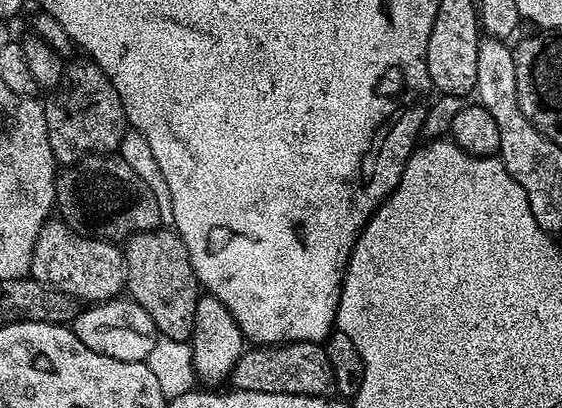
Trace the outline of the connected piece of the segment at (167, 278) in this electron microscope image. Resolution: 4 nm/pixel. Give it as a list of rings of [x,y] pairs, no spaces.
[[[173,230],[137,232],[125,241],[126,286],[129,299],[135,300],[152,318],[163,337],[189,341],[194,334],[196,302],[200,285],[184,242]]]

